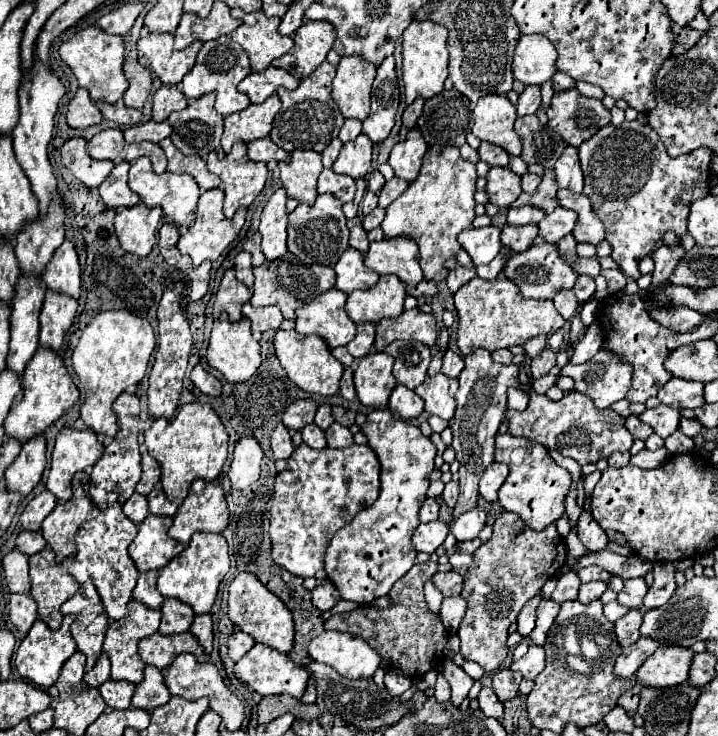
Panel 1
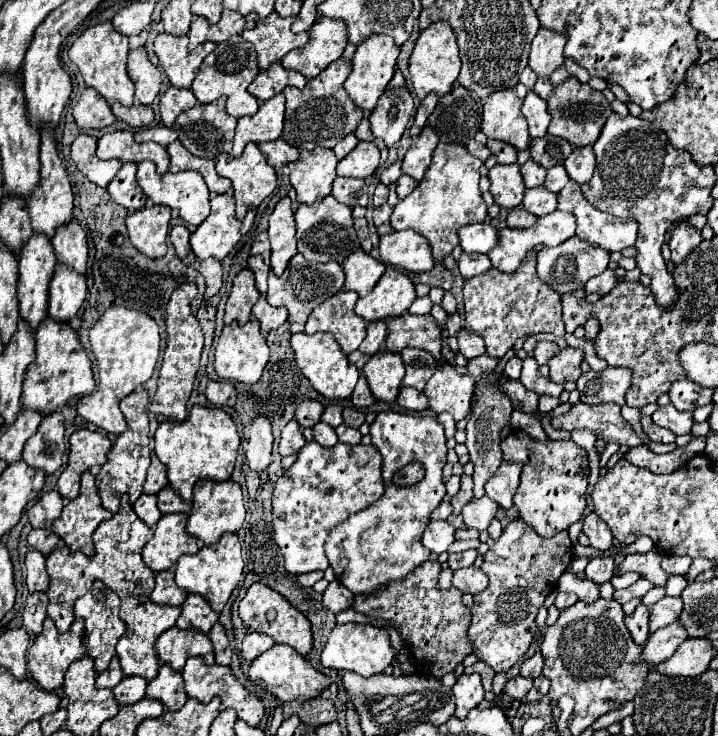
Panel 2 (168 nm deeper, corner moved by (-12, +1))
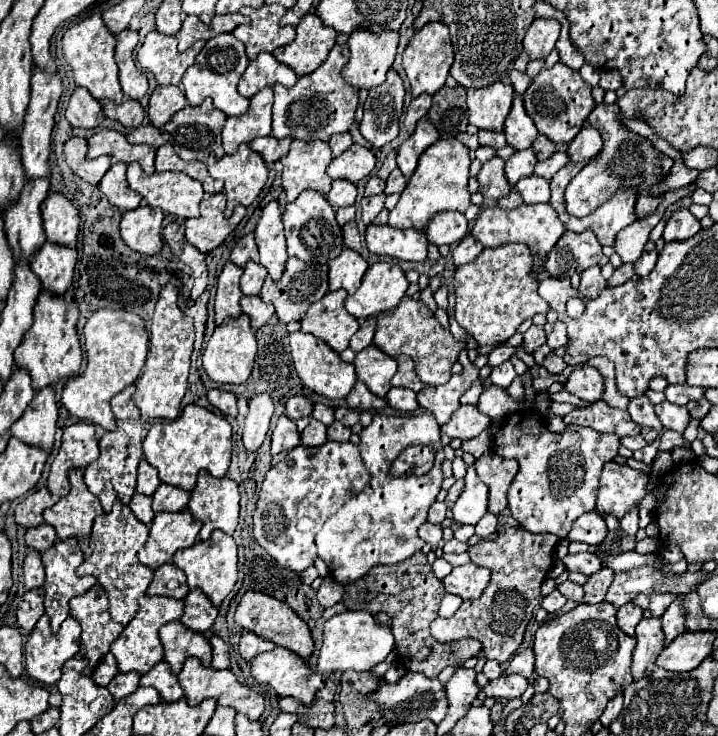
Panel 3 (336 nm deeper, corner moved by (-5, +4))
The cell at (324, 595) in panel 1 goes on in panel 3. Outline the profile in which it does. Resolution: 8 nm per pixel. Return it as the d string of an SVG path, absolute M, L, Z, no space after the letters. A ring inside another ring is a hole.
M325 576L321 588L317 590L317 600L323 608L329 608L337 602L341 602L343 598L343 586L333 578L333 576Z

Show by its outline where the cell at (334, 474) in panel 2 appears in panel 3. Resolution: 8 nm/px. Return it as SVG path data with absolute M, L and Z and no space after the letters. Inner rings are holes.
M325 442L319 448L297 446L279 464L275 464L259 490L253 514L253 536L279 566L303 572L317 558L315 534L323 522L337 512L349 498L359 494L369 482L369 472L361 462L357 444Z

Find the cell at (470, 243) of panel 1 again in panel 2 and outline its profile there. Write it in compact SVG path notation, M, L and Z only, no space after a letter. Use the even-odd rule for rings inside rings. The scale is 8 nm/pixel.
M474 223L474 225L466 225L458 231L460 237L460 245L466 253L488 253L490 249L494 249L500 241L498 229L490 223Z

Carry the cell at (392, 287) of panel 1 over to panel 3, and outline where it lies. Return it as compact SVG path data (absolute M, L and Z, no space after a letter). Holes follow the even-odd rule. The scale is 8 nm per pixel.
M375 262L367 268L359 290L345 300L345 308L357 320L377 316L383 310L395 308L405 296L409 282L397 262Z

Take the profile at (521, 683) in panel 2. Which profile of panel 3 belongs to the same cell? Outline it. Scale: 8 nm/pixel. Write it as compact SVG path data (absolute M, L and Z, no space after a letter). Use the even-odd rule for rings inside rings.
M503 674L497 680L491 680L483 692L487 698L495 698L495 700L513 700L513 698L521 698L521 694L527 688L527 680L521 678L519 674Z

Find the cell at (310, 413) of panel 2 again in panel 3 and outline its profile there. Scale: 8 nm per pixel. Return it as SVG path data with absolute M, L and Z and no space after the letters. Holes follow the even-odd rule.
M293 396L293 398L287 400L285 408L287 408L287 416L289 416L291 420L299 420L299 418L303 418L303 416L311 416L311 412L313 412L313 402L311 402L307 396Z

